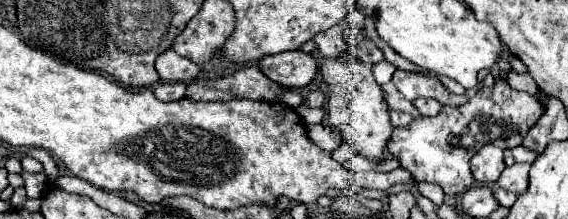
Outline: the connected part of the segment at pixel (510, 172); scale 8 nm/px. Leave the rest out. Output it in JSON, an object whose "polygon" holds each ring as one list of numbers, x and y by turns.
{"polygon":[[515,163,511,167,505,167,501,177,497,179,499,187,509,189,515,195,523,195,523,191,527,191,527,183,529,183,529,167,531,165,527,165,527,163]]}

